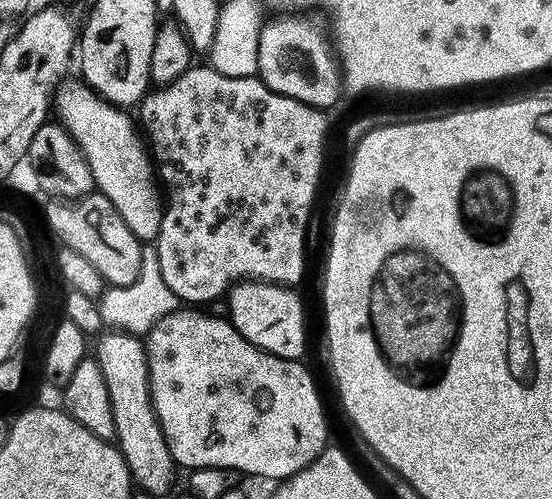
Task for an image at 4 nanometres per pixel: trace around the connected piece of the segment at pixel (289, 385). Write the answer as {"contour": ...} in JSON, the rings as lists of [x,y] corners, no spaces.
{"contour":[[[177,310],[169,312],[156,324],[148,329],[144,340],[144,352],[148,356],[148,381],[150,382],[150,394],[154,414],[162,426],[162,434],[166,438],[166,446],[170,446],[170,454],[174,462],[184,470],[195,470],[201,466],[236,466],[232,464],[248,464],[248,472],[252,476],[261,476],[264,480],[271,482],[283,482],[288,477],[301,472],[310,462],[314,462],[320,453],[324,451],[328,440],[328,420],[324,417],[324,404],[320,401],[320,392],[308,373],[304,362],[287,360],[276,357],[272,353],[264,352],[256,345],[242,336],[235,329],[228,318],[219,320],[216,316],[207,316],[204,310]]]}

